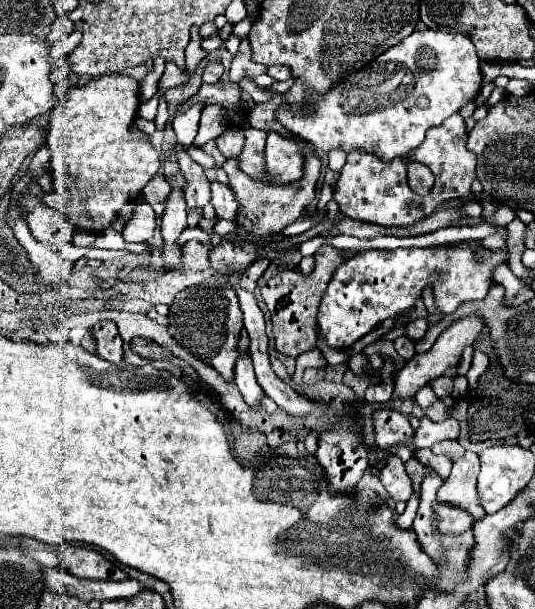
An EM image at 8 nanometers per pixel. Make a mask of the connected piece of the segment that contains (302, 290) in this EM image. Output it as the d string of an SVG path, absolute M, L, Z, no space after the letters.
M324 245L318 252L315 252L315 272L311 276L303 276L299 272L279 272L275 274L263 288L263 300L271 312L271 324L273 324L273 338L275 338L275 348L285 354L297 358L303 352L309 352L315 348L315 326L317 326L317 308L319 300L331 280L331 272L339 264L343 264L343 251L332 246Z

